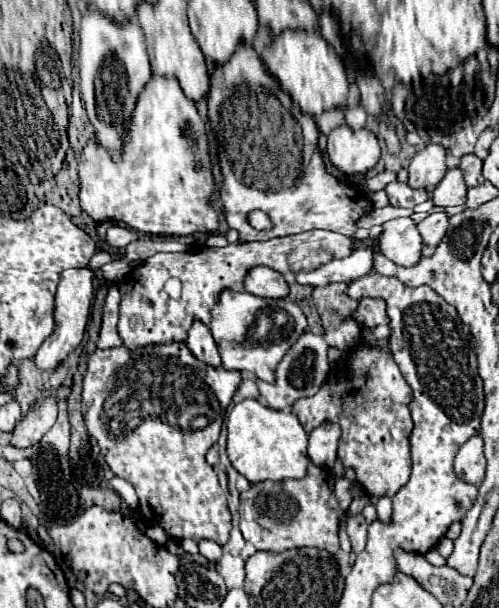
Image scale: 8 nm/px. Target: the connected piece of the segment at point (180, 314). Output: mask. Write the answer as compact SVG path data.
M307 231L289 237L277 237L259 243L233 243L223 249L201 247L183 253L157 253L143 265L133 269L127 283L121 285L119 335L129 349L137 345L155 345L169 341L185 341L193 321L211 321L211 309L223 289L243 291L243 277L249 269L265 265L279 273L311 271L331 259L349 257L353 239L333 231Z

